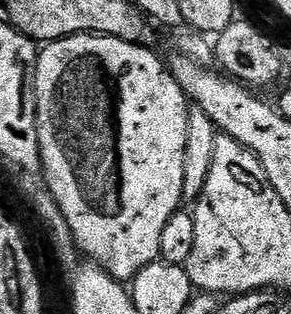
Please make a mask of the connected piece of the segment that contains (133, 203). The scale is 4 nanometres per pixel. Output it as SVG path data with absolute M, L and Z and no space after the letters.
M73 34L69 38L59 38L55 42L48 42L39 50L39 58L35 61L35 115L37 116L37 136L39 137L39 161L41 163L42 181L45 187L55 198L60 206L61 212L68 221L69 228L72 229L72 234L75 237L75 242L80 251L84 255L87 254L94 265L100 266L109 276L113 276L119 282L127 284L135 279L137 272L141 272L141 268L145 268L149 264L160 261L159 253L161 252L161 232L165 228L165 224L169 224L169 216L173 216L181 209L183 202L183 181L185 180L185 140L187 139L187 129L189 128L189 103L185 92L177 84L177 80L171 75L170 69L162 62L153 51L147 50L146 45L138 42L126 42L120 38L110 36L100 36L98 34Z

